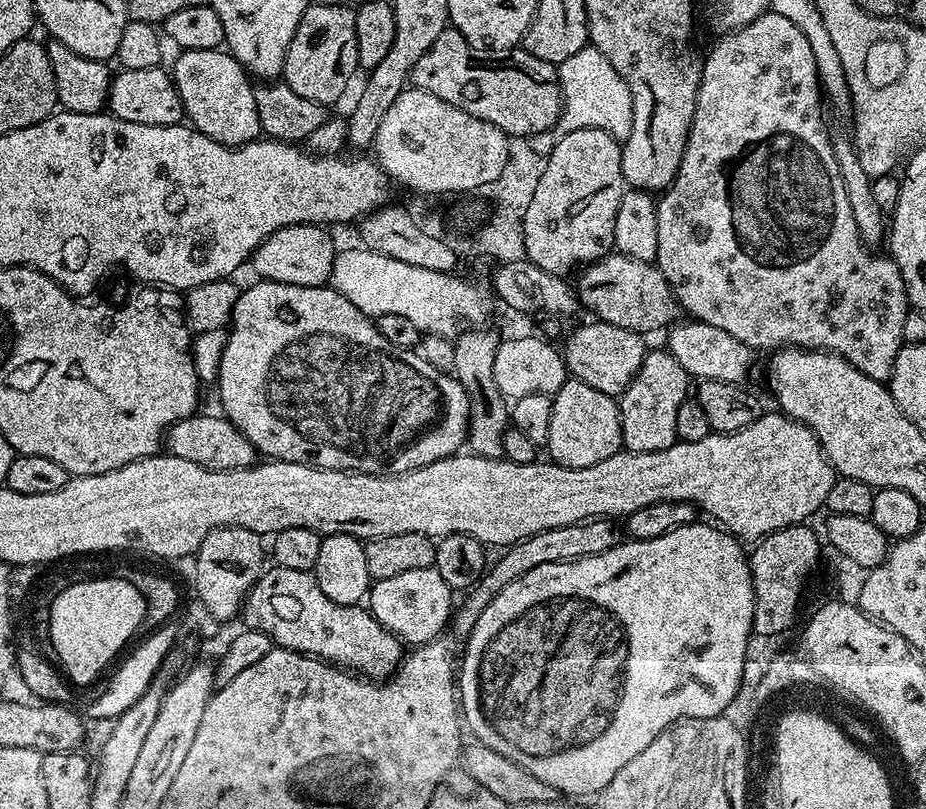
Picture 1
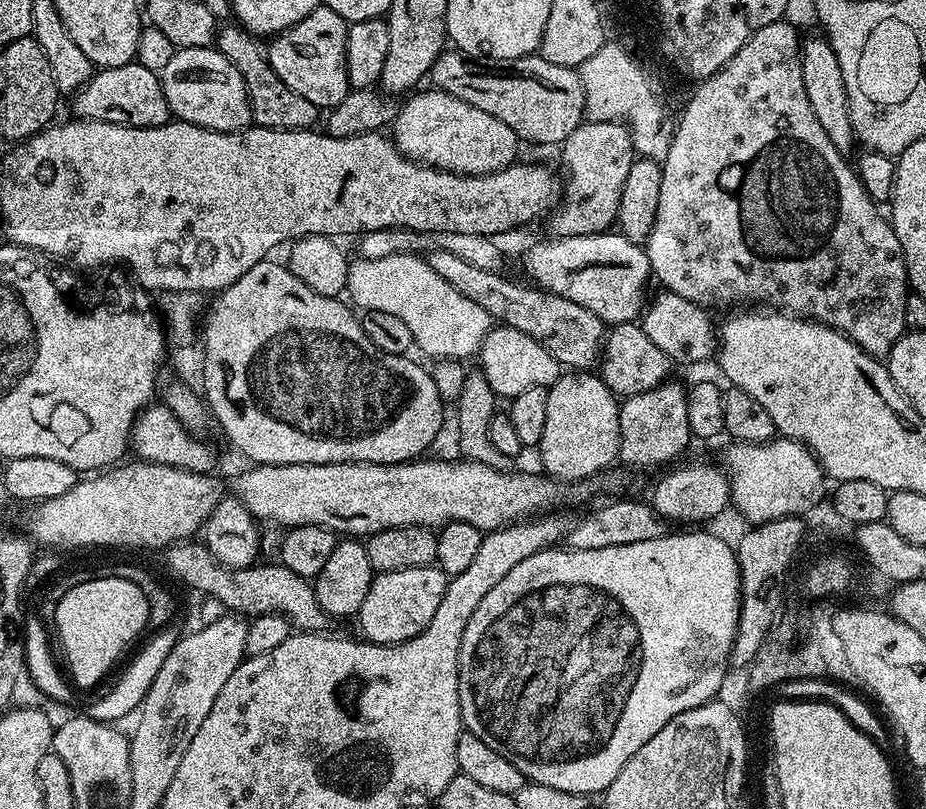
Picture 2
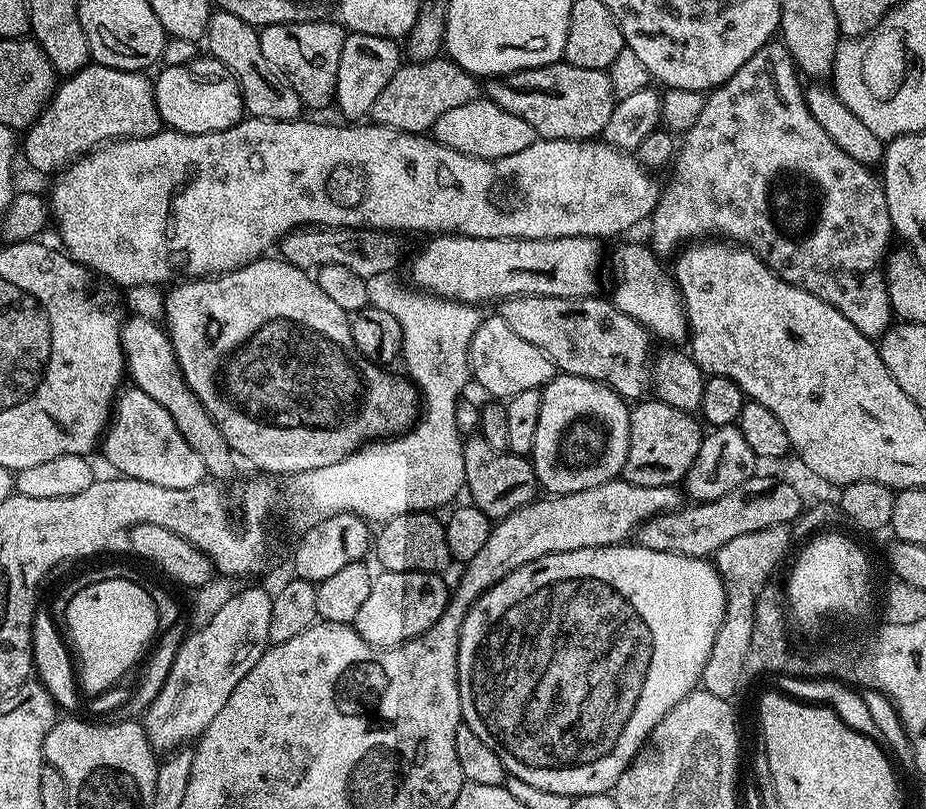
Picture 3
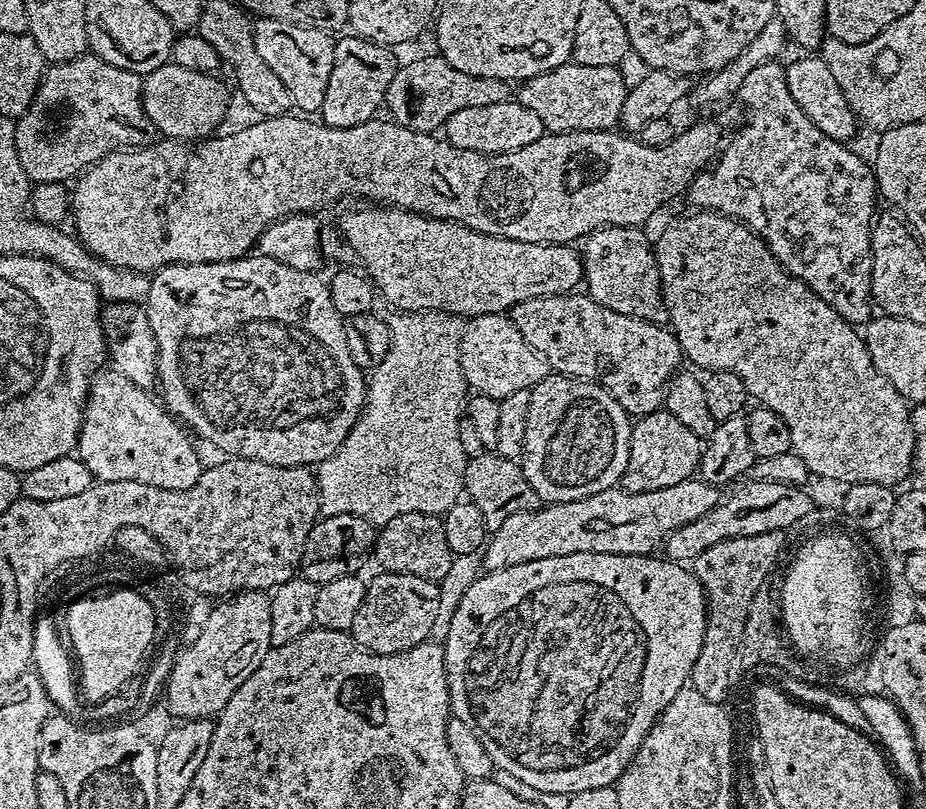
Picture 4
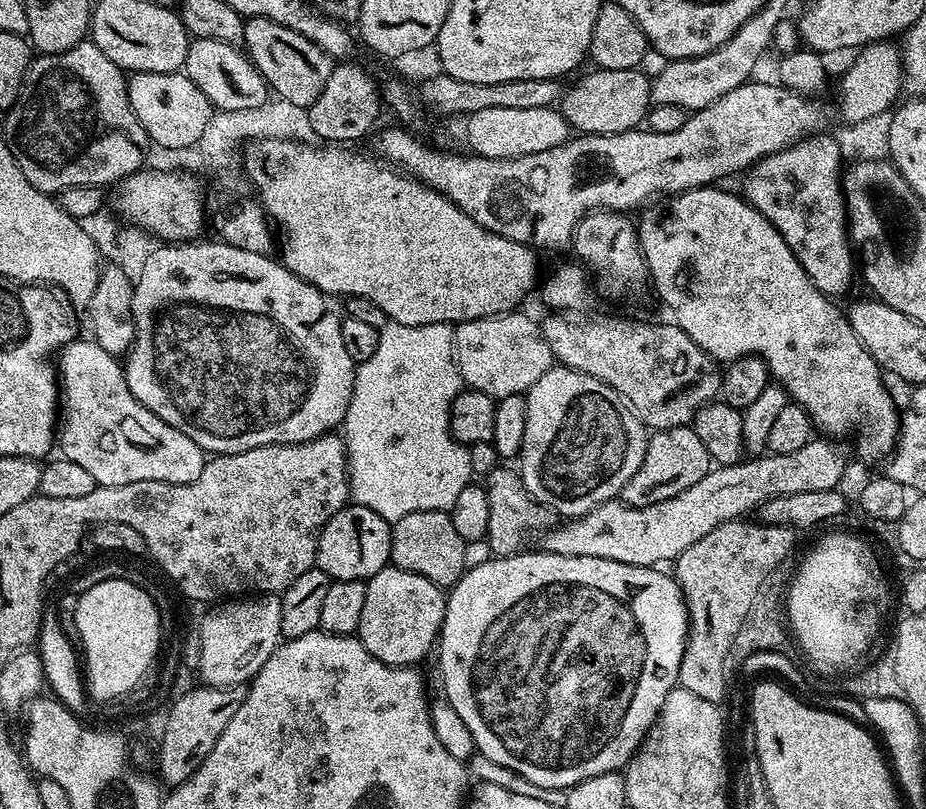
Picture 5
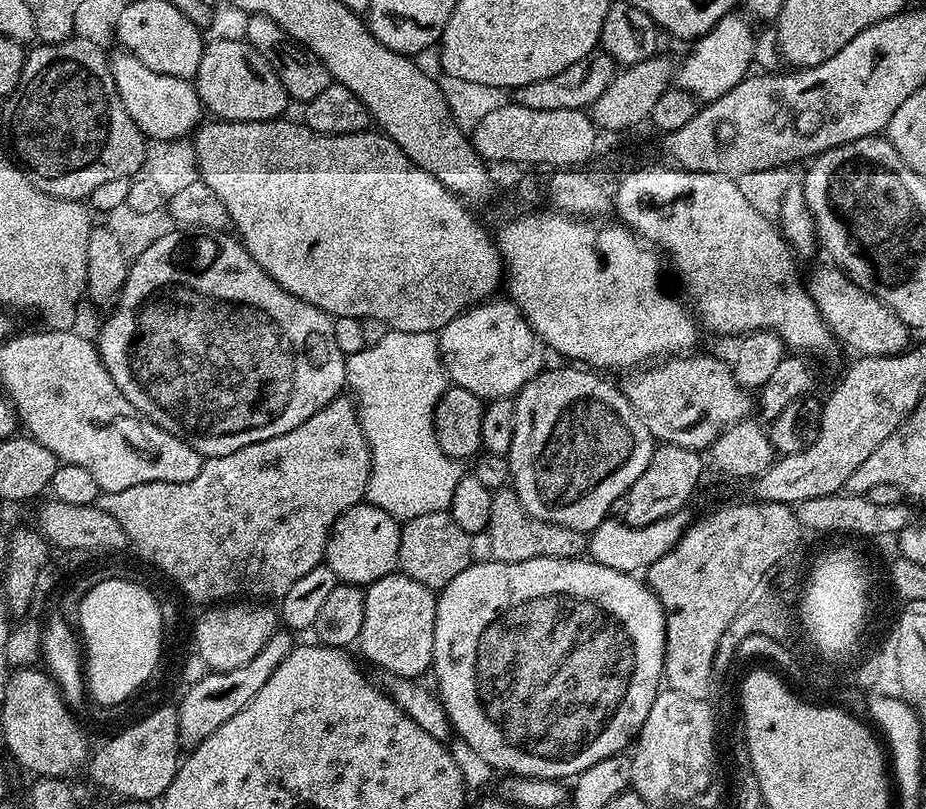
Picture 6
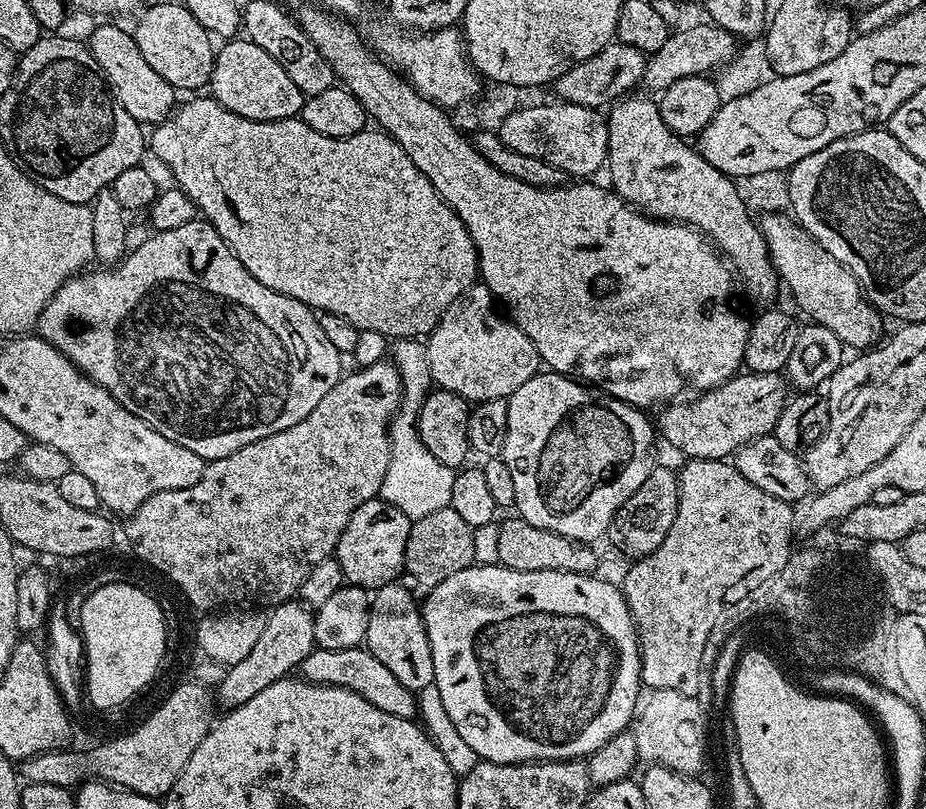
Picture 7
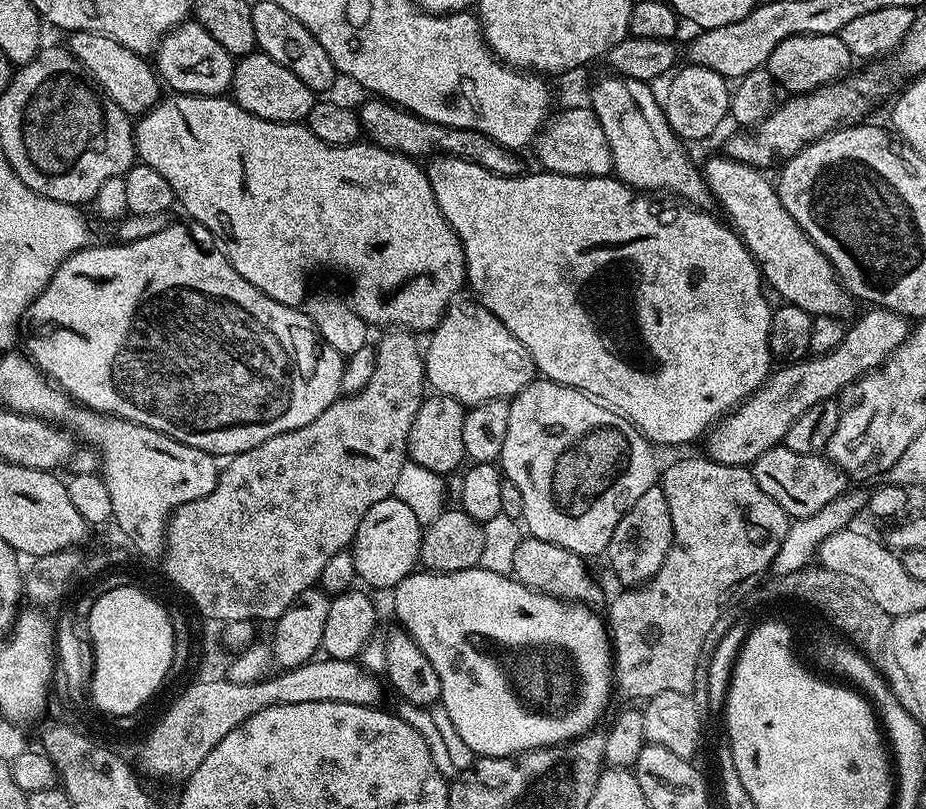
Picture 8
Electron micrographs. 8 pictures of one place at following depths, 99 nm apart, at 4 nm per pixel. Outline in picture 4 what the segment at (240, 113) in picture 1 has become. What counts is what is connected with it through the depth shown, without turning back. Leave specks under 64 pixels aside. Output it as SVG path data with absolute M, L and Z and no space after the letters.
M171 62L147 73L143 77L144 109L150 122L154 122L157 133L169 140L185 142L195 142L213 135L223 121L230 97L230 88L228 90L218 76Z

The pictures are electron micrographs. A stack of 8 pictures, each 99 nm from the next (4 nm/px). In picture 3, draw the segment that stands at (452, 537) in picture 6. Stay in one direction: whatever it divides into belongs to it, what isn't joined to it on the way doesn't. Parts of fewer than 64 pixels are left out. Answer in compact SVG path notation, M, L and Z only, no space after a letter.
M413 510L403 512L394 518L383 521L379 525L380 533L374 536L374 556L380 563L379 567L385 572L435 572L437 574L447 573L448 564L453 563L449 547L446 546L446 530L441 517L431 516L428 510Z

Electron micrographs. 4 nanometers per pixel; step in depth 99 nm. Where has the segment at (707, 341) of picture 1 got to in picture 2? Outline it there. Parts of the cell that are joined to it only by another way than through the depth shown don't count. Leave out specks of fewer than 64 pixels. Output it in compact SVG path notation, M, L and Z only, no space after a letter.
M660 290L647 301L642 313L642 327L646 338L666 354L673 365L700 364L703 360L713 359L718 348L718 332L712 328L712 320L708 317L707 307L690 302L678 294Z

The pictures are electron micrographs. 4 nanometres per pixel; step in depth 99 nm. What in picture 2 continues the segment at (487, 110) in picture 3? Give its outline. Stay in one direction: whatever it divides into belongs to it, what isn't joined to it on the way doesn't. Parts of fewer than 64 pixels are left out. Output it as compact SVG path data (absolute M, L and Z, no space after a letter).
M439 90L431 91L417 91L403 101L404 105L402 103L399 105L396 119L390 128L390 136L396 141L396 149L403 156L410 157L418 164L440 168L443 172L461 172L463 176L485 176L517 163L516 151L522 147L522 144L514 134L514 130L506 126L506 122L498 122L494 114L486 114L486 110L478 110L478 106L470 106L470 102L462 102Z

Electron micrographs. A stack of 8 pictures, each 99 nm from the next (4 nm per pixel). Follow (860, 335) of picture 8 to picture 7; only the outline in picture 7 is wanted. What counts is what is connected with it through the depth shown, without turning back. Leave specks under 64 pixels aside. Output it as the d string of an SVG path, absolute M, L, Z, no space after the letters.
M745 371L731 376L725 384L699 393L697 400L685 404L672 402L663 409L658 420L658 432L684 458L694 460L728 460L743 444L760 436L775 433L776 423L786 403L786 380L781 373Z

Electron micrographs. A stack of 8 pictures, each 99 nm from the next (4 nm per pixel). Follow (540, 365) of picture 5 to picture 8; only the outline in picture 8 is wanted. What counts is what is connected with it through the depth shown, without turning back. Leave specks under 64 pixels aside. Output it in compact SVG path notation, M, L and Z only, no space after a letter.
M461 298L453 299L452 303L444 309L439 324L431 329L430 336L432 336L432 341L429 342L428 348L426 344L426 351L424 352L424 374L431 391L441 396L454 398L459 404L465 406L481 404L487 400L508 400L518 395L518 393L523 390L527 384L532 383L534 379L534 365L530 354L526 350L526 346L522 346L522 342L518 342L518 338L514 338L514 334L510 334L510 330L506 330L506 326L502 326L502 322L498 322L498 318L494 318L494 314L490 314L490 310L486 310L479 300L475 298L469 298L469 300L460 299Z

